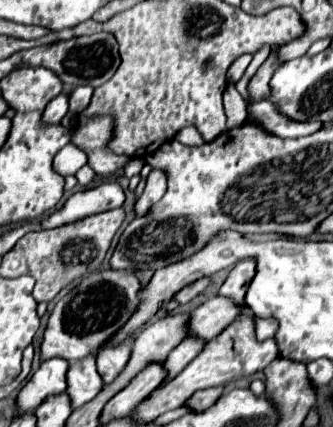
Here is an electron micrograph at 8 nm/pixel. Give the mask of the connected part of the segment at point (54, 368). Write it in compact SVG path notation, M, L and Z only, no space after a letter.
M60 357L42 361L38 371L22 387L18 395L18 409L34 411L48 395L62 393L66 387L66 371L68 371L68 361Z

